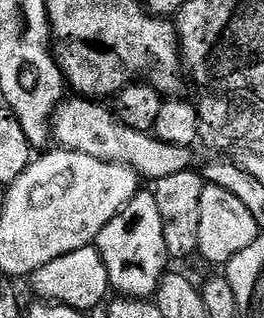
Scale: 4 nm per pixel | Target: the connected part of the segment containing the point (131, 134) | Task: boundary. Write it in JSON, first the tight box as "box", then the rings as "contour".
{"box":[52,99,196,183],"contour":[[[74,99],[78,101],[66,101],[63,100],[61,104],[59,104],[58,108],[54,110],[54,116],[52,118],[52,137],[55,142],[61,148],[64,149],[71,149],[72,151],[76,151],[77,153],[83,153],[84,155],[92,155],[92,159],[100,159],[101,161],[111,161],[112,163],[116,163],[117,165],[128,165],[131,169],[134,169],[137,173],[139,178],[148,179],[147,182],[153,183],[159,181],[160,179],[166,178],[168,175],[177,175],[179,171],[184,171],[185,169],[194,169],[196,163],[194,163],[194,149],[184,146],[184,145],[169,145],[168,143],[164,143],[163,141],[159,141],[157,137],[151,135],[149,132],[140,132],[138,130],[129,129],[128,126],[124,126],[118,120],[113,112],[108,108],[105,109],[105,104],[97,103],[95,100],[92,99]]]}

